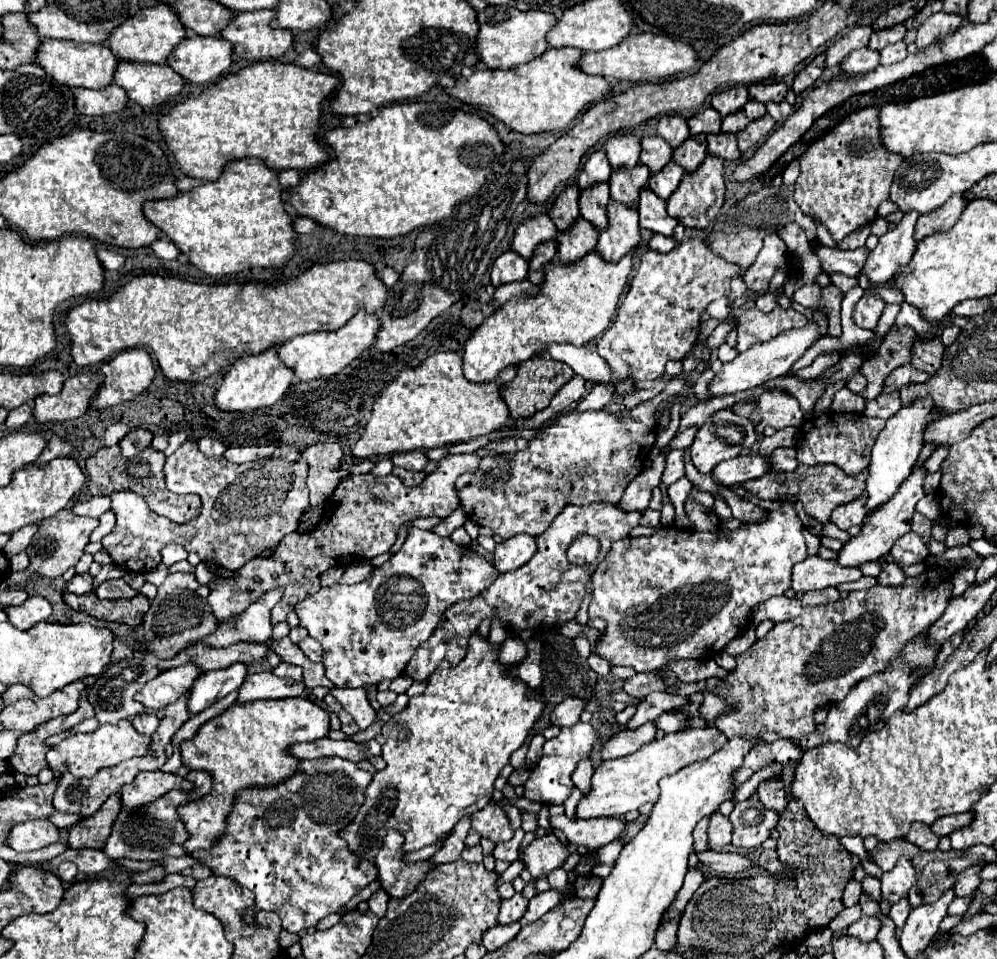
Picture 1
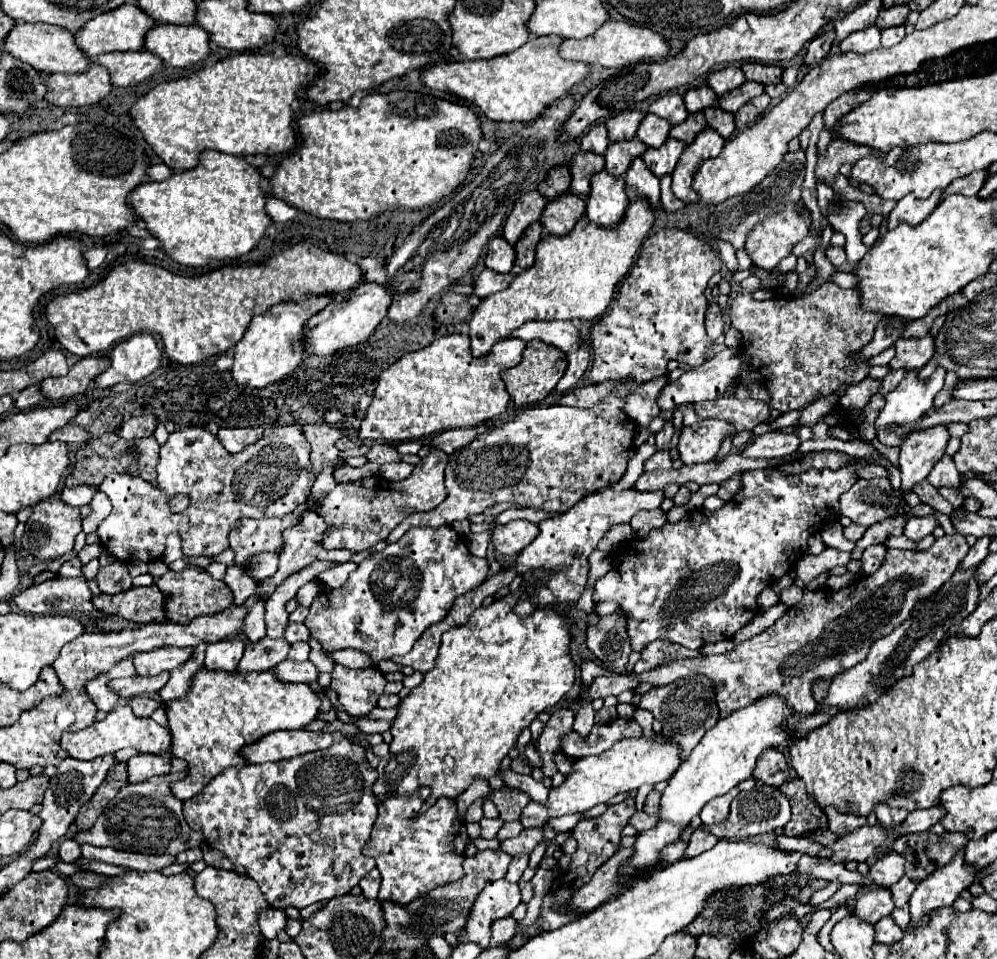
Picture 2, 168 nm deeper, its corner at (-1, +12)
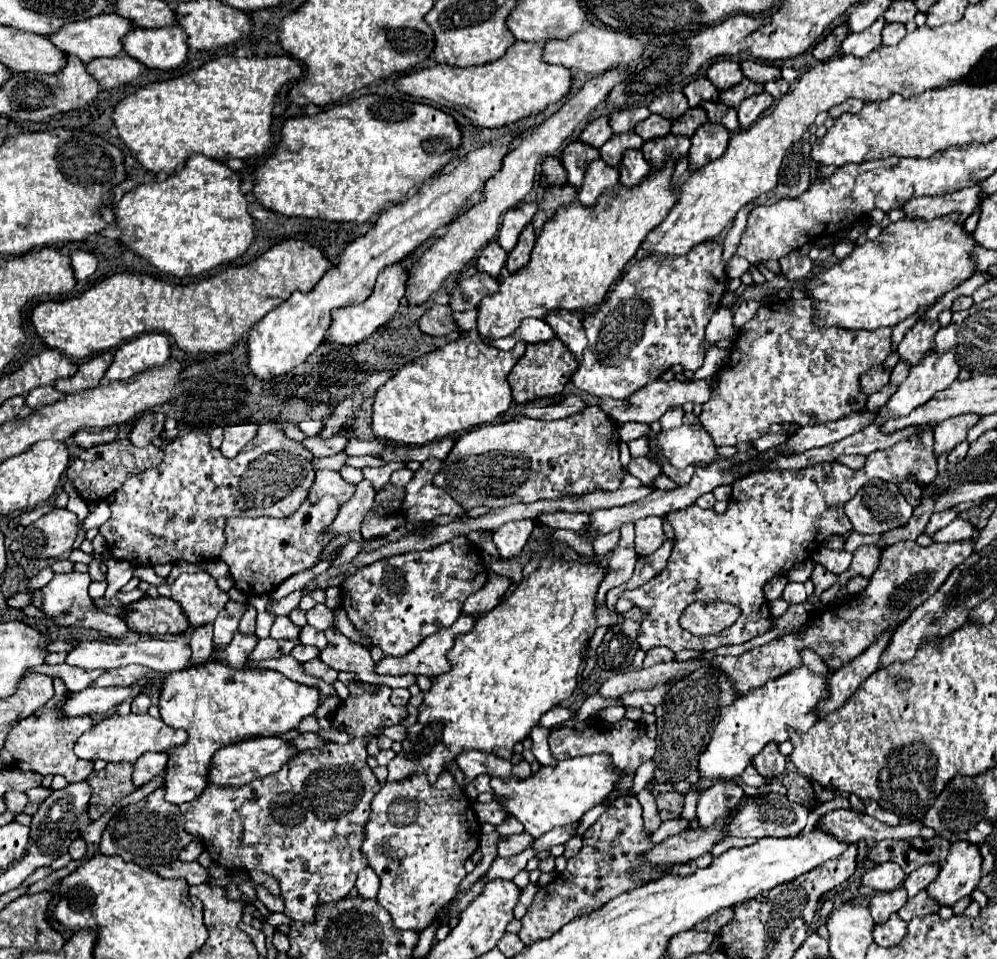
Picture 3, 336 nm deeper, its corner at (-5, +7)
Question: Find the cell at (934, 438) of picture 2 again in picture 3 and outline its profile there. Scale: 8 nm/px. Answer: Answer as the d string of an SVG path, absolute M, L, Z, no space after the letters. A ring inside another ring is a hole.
M966 413L962 417L950 417L934 427L934 457L940 457L944 453L950 453L958 443L966 439L968 429L978 421L980 417L974 413Z

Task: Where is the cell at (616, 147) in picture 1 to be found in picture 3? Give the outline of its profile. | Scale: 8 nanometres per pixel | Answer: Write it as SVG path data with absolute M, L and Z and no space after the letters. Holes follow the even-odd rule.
M634 107L634 109L618 109L610 115L610 127L614 135L622 133L632 133L634 125L650 117L650 111L646 107Z

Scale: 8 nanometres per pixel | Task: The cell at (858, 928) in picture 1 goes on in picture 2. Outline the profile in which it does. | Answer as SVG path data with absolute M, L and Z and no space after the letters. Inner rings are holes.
M866 890L860 894L856 906L854 906L854 916L858 916L864 922L876 924L880 918L888 916L894 910L894 902L890 896L890 890Z

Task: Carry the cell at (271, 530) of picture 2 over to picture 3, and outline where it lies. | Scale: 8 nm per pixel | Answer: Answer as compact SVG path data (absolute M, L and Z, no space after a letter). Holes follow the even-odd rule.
M322 497L316 505L302 503L298 513L286 519L272 517L234 517L226 521L226 547L222 549L222 561L230 567L230 575L236 583L236 589L252 595L264 595L274 591L284 579L294 573L306 571L318 563L320 551L330 543L330 535L322 531L334 521L338 515L338 501L334 497Z

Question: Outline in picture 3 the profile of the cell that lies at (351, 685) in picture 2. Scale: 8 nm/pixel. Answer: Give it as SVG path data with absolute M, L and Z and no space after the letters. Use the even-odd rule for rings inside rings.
M350 683L348 689L350 689L348 699L344 699L344 701L340 703L340 707L338 707L338 711L336 711L336 715L334 715L334 719L332 719L334 725L338 725L338 723L344 723L344 725L346 725L346 731L352 735L352 741L350 741L348 745L328 743L328 745L324 745L324 747L308 749L308 751L302 753L302 757L294 757L294 761L290 761L290 765L286 765L286 769L280 769L278 773L274 773L274 775L270 775L270 777L254 779L254 781L250 781L248 785L242 785L242 787L208 785L200 797L196 797L196 799L190 801L190 803L182 803L182 805L180 805L180 813L182 813L184 819L186 819L186 827L184 827L184 829L186 829L190 835L200 835L200 837L204 837L204 847L206 847L206 851L210 853L210 857L214 859L214 863L218 863L218 865L222 865L222 867L226 867L226 869L230 869L230 871L254 871L254 869L256 869L256 871L262 871L262 873L272 875L272 877L278 881L278 885L280 885L280 897L284 899L284 913L286 913L292 921L300 921L300 923L310 923L310 921L314 921L314 915L316 915L318 905L344 899L344 897L352 891L358 873L368 867L368 861L366 861L366 857L364 857L362 851L360 851L360 845L362 845L362 841L364 841L364 825L366 825L366 819L370 817L370 803L372 803L372 799L376 797L376 793L382 789L382 783L378 783L376 775L372 773L372 769L370 769L368 763L366 763L366 743L368 743L366 739L368 739L370 735L380 735L382 729L388 727L388 725L398 725L398 723L408 715L408 713L406 713L406 707L394 707L394 705L390 703L390 691L392 691L392 689L386 687L386 685L378 685L374 693L368 693L364 687L360 687L360 685L356 685L356 683Z

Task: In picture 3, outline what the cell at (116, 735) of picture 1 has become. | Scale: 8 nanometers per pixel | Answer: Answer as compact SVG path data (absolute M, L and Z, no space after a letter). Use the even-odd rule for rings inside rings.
M126 715L126 717L106 717L96 723L96 727L90 733L84 733L76 745L74 753L80 759L104 759L104 761L128 761L134 763L142 753L146 751L168 751L172 747L178 747L186 743L186 731L168 727L162 719L154 719L150 715Z

